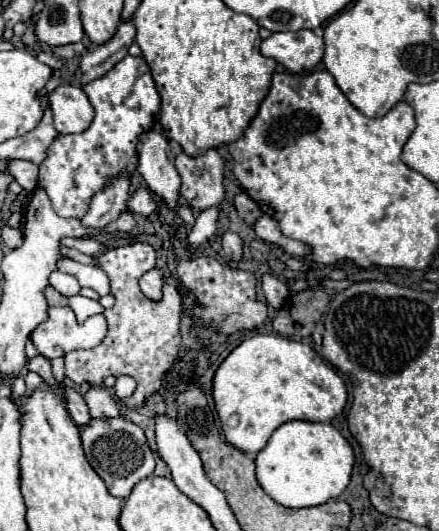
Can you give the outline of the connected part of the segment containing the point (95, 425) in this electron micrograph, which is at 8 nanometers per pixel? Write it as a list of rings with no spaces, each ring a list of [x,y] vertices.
[[[114,418],[114,420],[92,420],[90,426],[82,428],[80,426],[80,436],[82,436],[82,448],[86,452],[86,458],[90,466],[96,470],[96,474],[106,482],[108,490],[116,498],[128,498],[134,486],[152,476],[156,468],[156,456],[152,448],[146,442],[146,436],[140,426],[126,418]]]

